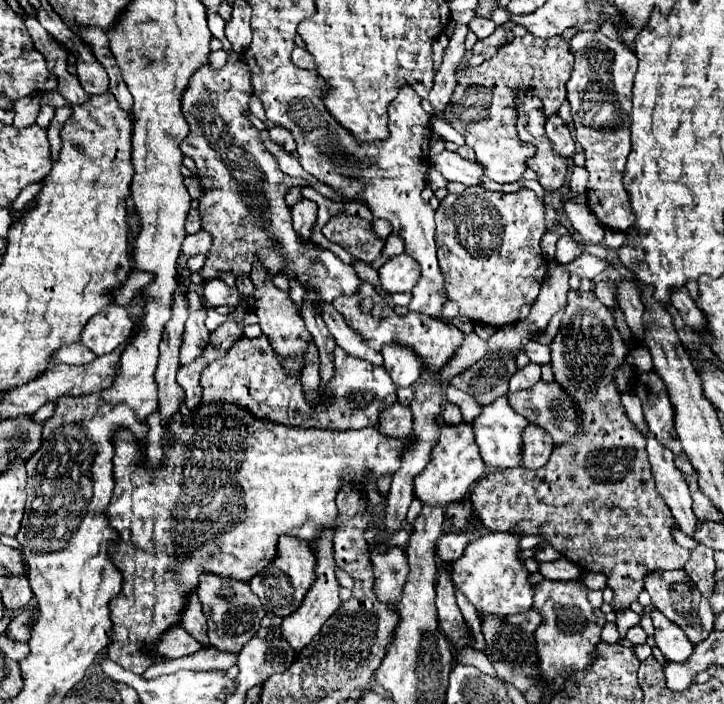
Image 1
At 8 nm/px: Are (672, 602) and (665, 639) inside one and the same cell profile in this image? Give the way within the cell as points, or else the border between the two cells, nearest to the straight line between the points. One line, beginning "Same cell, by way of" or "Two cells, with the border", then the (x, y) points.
Two cells, with the border (656, 609), (660, 609), (660, 612), (663, 612), (668, 620), (677, 624), (684, 631), (688, 640), (695, 645)

